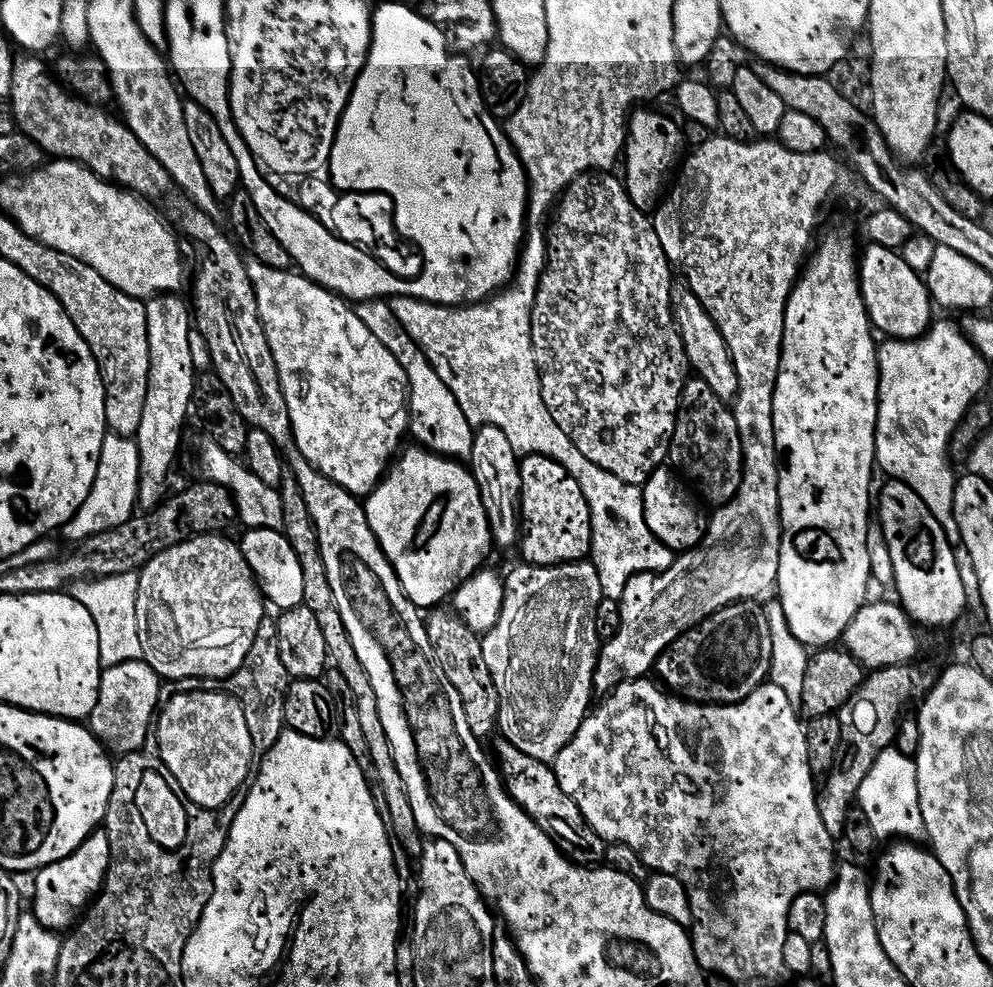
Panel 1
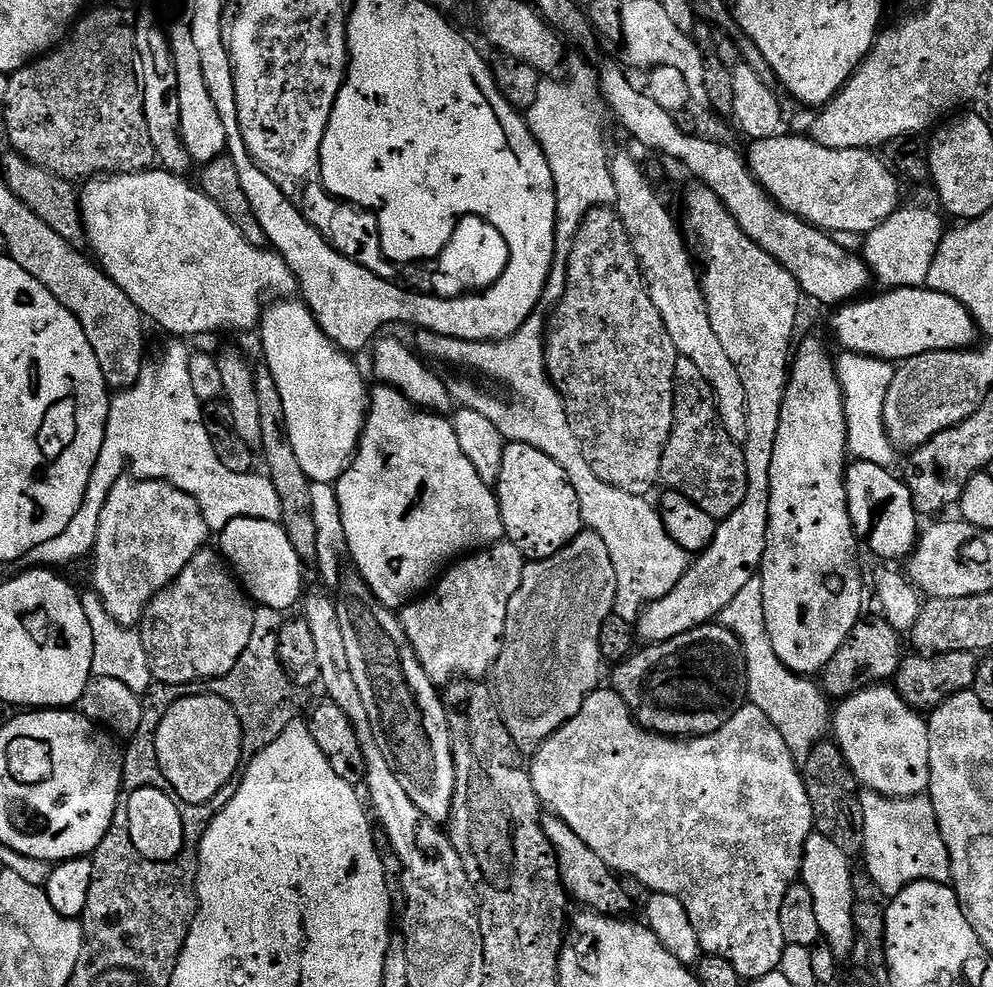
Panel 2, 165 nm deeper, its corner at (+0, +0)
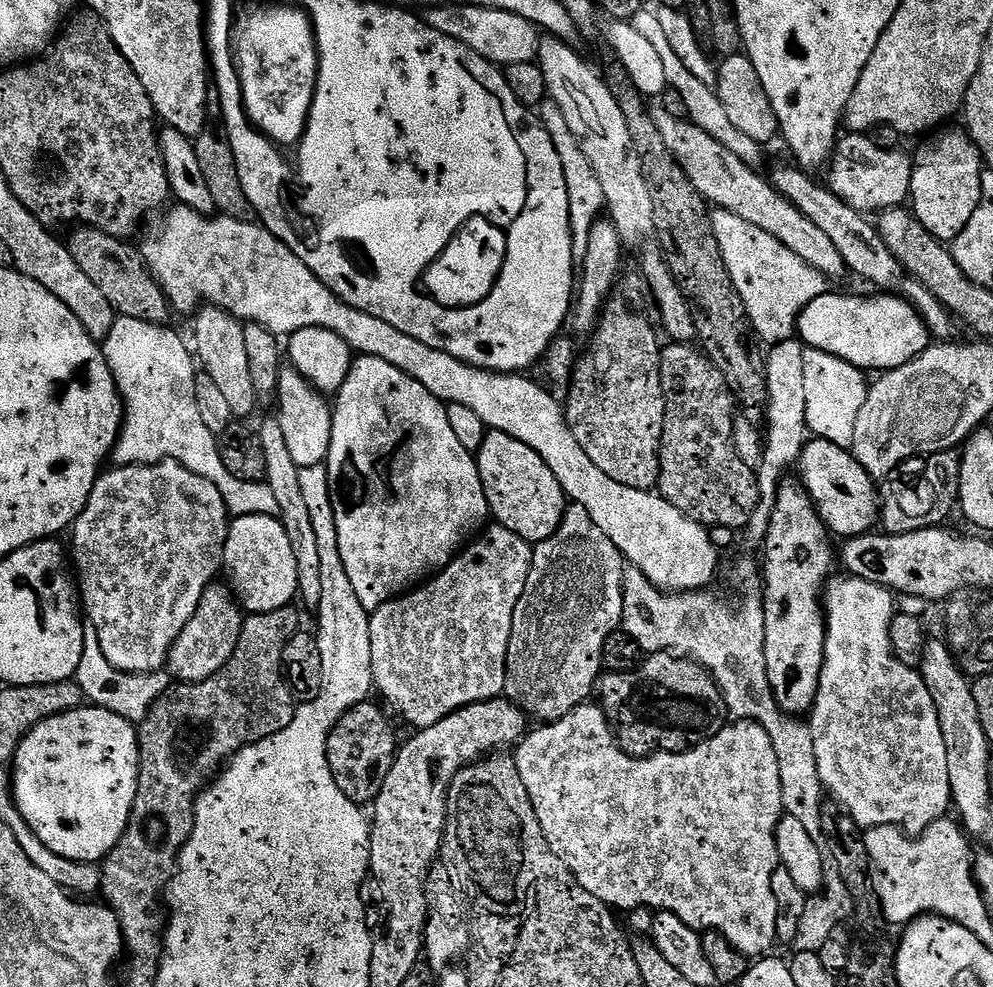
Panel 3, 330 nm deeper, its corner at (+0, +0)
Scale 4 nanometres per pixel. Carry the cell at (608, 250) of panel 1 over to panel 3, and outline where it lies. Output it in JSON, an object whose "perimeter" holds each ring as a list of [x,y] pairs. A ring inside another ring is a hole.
{"perimeter":[[[613,299],[611,303],[605,307],[600,313],[600,321],[596,324],[596,329],[592,332],[590,339],[587,341],[588,349],[579,356],[575,361],[572,372],[572,385],[568,388],[568,404],[566,400],[566,415],[568,417],[568,425],[574,434],[574,438],[578,438],[578,446],[582,446],[582,450],[586,450],[586,454],[590,457],[590,462],[594,462],[594,466],[598,466],[598,470],[602,470],[602,474],[606,474],[609,478],[614,478],[614,482],[622,482],[622,486],[630,486],[631,488],[642,488],[652,490],[657,487],[660,478],[660,439],[662,438],[662,430],[664,429],[664,411],[666,410],[666,402],[662,394],[662,378],[660,377],[660,350],[661,341],[656,341],[656,332],[652,329],[652,324],[644,316],[639,316],[636,312],[628,312],[629,305],[623,299]]]}

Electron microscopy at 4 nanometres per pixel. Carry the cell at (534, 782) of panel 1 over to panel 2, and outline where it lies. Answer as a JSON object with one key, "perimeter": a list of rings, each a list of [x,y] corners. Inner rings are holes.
{"perimeter":[[[548,814],[543,817],[542,823],[546,838],[552,847],[552,854],[556,857],[556,864],[560,868],[560,883],[564,885],[564,891],[575,903],[577,900],[580,906],[587,911],[596,912],[600,916],[617,918],[623,917],[631,908],[634,908],[634,901],[626,894],[626,890],[622,890],[621,877],[608,868],[606,862],[602,862],[602,858],[598,858],[598,854],[594,854],[594,850],[590,850],[590,846],[586,846],[586,842],[582,842],[582,838],[578,838],[578,834],[574,834],[574,830],[570,830],[570,826],[566,826],[566,822],[562,822],[557,816]]]}

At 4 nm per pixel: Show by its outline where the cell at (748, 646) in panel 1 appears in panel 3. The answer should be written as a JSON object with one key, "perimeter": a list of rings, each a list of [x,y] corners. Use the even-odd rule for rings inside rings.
{"perimeter":[[[671,652],[645,655],[633,672],[604,672],[596,679],[594,696],[612,728],[616,743],[623,752],[637,758],[656,752],[686,752],[718,734],[726,723],[724,699],[716,679],[696,661],[677,658]]]}

